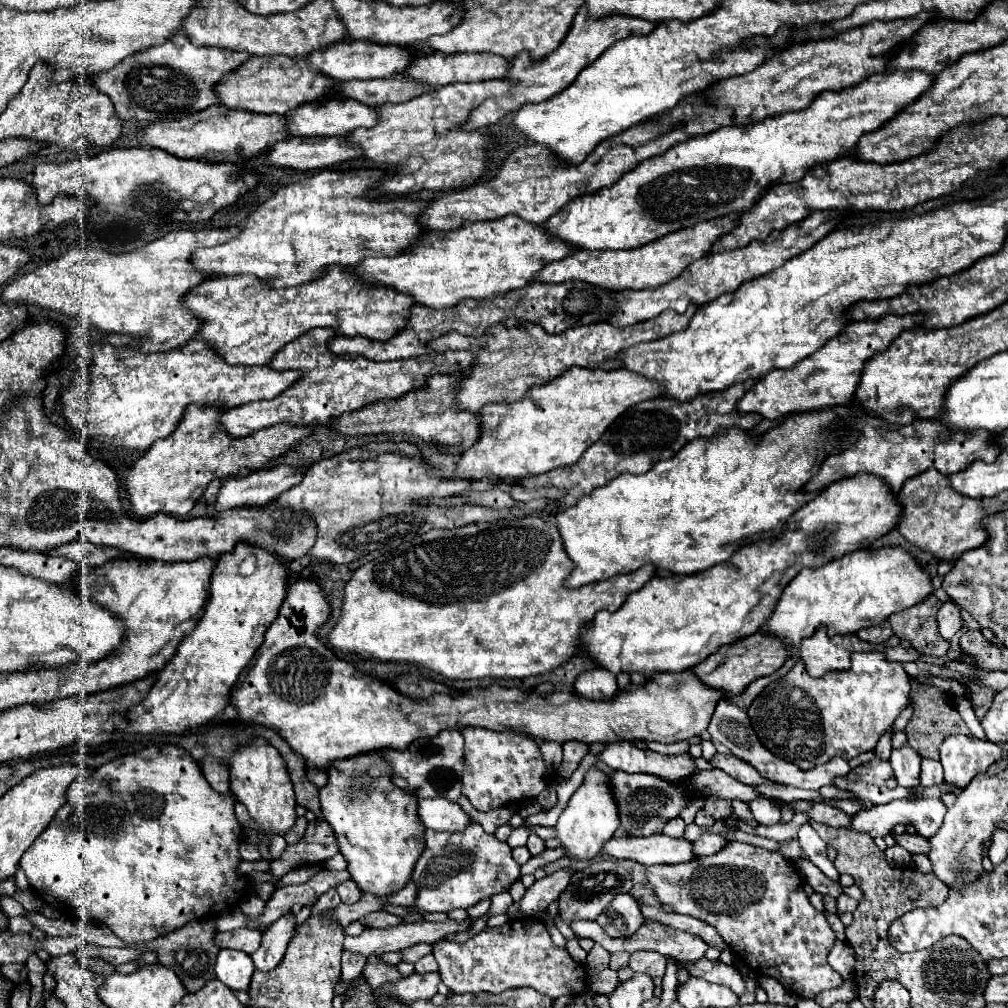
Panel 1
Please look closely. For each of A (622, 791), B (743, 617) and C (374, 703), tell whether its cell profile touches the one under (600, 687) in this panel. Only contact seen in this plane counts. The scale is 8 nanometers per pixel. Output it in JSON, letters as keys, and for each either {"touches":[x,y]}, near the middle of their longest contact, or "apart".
{"A":"apart","B":{"touches":[608,669]},"C":{"touches":[593,698]}}

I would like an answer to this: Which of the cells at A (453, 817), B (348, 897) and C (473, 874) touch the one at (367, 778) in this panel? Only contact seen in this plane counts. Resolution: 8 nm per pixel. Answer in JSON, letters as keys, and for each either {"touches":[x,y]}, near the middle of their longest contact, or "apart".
{"A":{"touches":[419,816]},"B":{"touches":[357,885]},"C":{"touches":[420,855]}}

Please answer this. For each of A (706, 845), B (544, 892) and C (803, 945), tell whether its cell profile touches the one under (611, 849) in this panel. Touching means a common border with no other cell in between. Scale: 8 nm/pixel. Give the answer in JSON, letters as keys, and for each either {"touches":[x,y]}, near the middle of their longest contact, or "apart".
{"A":{"touches":[692,850]},"B":"apart","C":{"touches":[670,863]}}

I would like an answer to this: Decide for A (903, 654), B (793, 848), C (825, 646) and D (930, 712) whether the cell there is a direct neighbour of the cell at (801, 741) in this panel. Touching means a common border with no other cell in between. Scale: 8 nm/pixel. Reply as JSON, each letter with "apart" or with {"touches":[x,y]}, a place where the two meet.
{"A":{"touches":[889,660]},"B":"apart","C":{"touches":[830,672]},"D":{"touches":[910,692]}}

